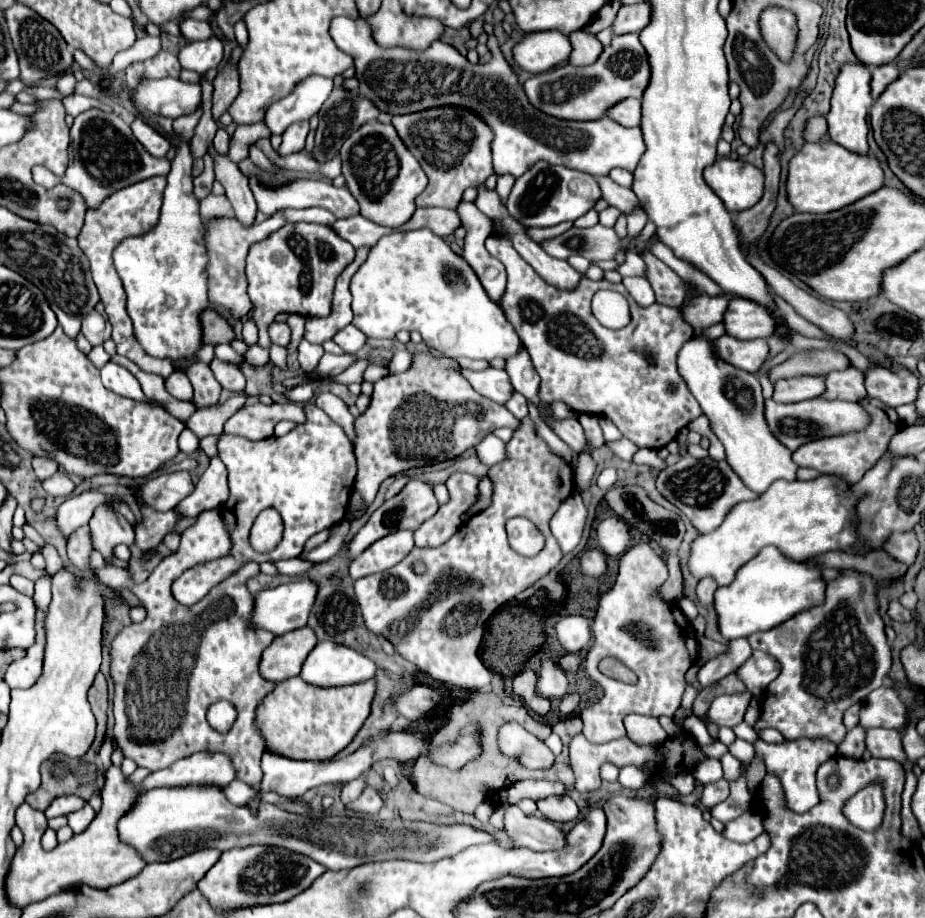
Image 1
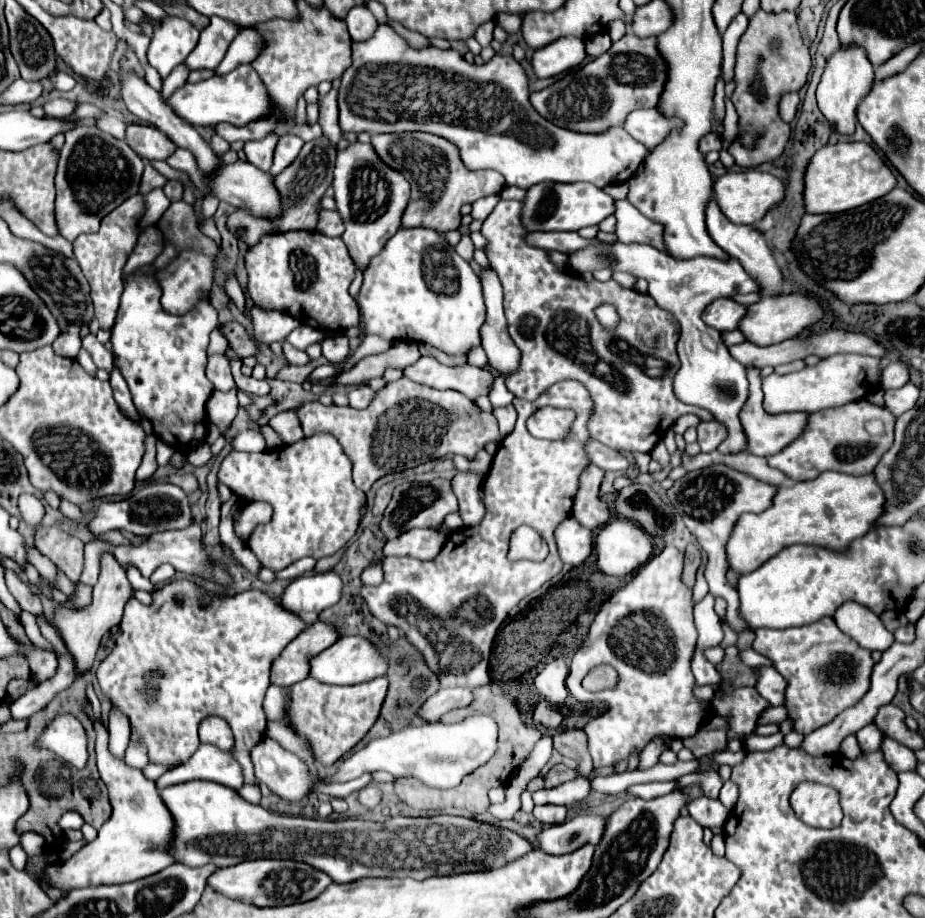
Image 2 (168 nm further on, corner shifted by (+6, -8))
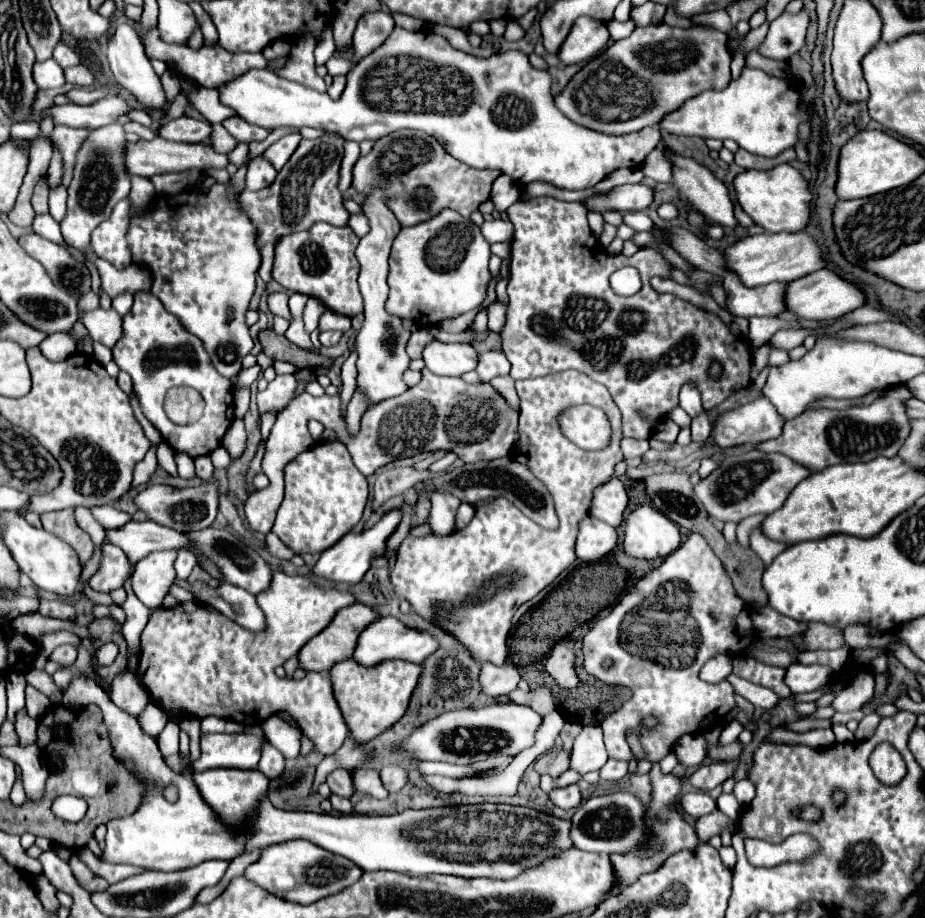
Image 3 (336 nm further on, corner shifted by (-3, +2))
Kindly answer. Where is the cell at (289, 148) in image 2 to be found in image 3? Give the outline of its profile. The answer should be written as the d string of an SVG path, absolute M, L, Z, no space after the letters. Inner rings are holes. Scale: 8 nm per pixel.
M301 134L283 136L283 138L277 140L275 144L271 144L271 146L263 152L263 156L265 156L267 160L271 160L271 164L273 164L277 170L281 170L281 168L287 164L287 160L291 158L291 154L297 150L301 138L303 138Z

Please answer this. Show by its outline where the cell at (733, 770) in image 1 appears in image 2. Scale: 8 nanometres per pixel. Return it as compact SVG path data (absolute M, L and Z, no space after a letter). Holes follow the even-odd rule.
M732 780L724 782L724 786L722 786L722 790L720 790L720 800L724 802L724 806L726 806L728 810L732 810L732 808L736 806L736 800L738 800L738 786L734 786Z

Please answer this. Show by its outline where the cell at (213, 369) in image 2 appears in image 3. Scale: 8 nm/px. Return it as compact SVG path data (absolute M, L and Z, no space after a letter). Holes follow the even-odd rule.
M215 184L207 192L191 188L177 200L159 198L145 216L131 220L127 240L131 240L133 262L147 266L153 274L153 294L191 334L203 340L205 350L221 376L237 376L241 360L253 348L249 328L245 326L245 312L255 290L255 272L261 264L261 256L255 246L255 228L237 206L237 190L233 188L233 194L227 196L227 190L221 184Z

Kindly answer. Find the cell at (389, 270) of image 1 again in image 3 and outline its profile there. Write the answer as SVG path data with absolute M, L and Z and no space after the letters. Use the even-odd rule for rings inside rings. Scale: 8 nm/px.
M443 210L439 212L439 216L427 222L401 228L389 256L389 298L385 304L387 312L401 320L411 320L419 326L431 328L443 320L457 318L469 310L479 310L487 298L487 286L491 282L491 272L487 266L489 254L489 244L481 236L479 226L451 210Z

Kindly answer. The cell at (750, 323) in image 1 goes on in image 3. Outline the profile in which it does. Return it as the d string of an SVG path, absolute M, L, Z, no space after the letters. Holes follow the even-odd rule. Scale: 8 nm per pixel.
M817 270L811 272L799 280L793 280L787 284L785 294L783 294L783 304L785 310L795 314L801 320L835 320L859 306L863 306L865 298L863 292L857 290L853 284L845 282L831 270Z

